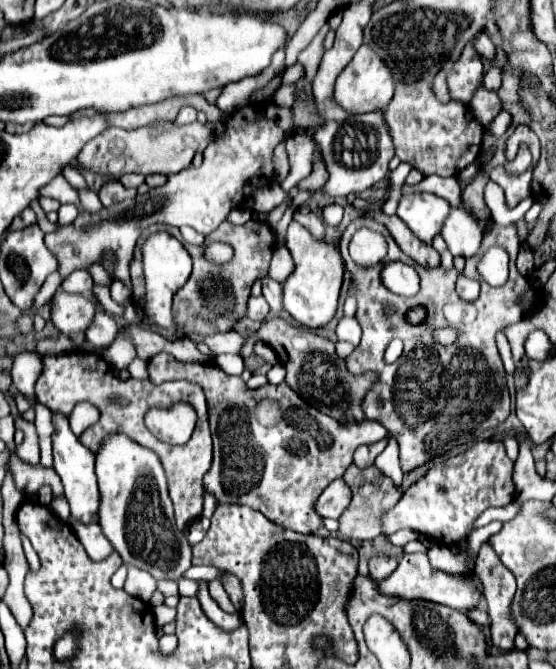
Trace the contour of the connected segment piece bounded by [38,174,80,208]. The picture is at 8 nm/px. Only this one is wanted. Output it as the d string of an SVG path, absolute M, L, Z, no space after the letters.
M60 174L60 176L56 176L56 180L52 180L52 184L48 184L48 186L44 186L44 188L40 188L40 192L38 192L40 196L50 196L50 198L56 198L56 200L60 200L62 204L66 204L66 202L72 202L72 204L76 204L78 208L80 208L80 202L78 202L78 192L64 180L64 176Z

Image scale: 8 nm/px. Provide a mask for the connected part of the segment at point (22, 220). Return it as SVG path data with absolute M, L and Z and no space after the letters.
M24 208L24 210L16 216L16 220L10 224L10 228L20 230L20 228L26 228L26 226L30 226L30 224L34 224L34 222L36 222L36 216L34 216L32 208Z

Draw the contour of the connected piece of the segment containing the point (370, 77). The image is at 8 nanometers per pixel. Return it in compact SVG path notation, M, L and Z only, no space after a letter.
M362 44L362 48L354 54L350 64L340 72L334 84L334 102L344 108L348 114L364 114L384 108L390 98L394 96L394 78L392 72L384 66L382 58L374 54L368 46Z

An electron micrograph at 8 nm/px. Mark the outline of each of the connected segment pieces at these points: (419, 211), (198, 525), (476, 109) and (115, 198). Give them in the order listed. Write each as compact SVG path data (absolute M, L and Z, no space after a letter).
M422 192L414 196L402 196L398 202L398 218L402 218L424 244L432 244L432 240L442 232L448 212L450 204L436 194Z
M198 518L198 520L190 526L190 530L188 530L188 540L190 540L190 544L198 544L198 542L206 536L208 528L210 528L210 520L208 520L208 518Z
M480 86L480 90L472 98L472 114L480 120L480 124L488 126L496 118L498 112L500 112L498 94L496 92L486 92L484 86Z
M108 180L108 182L102 184L98 196L100 196L100 202L104 206L112 206L114 202L120 202L120 200L136 196L136 188L126 188L126 186L120 184L120 180Z

